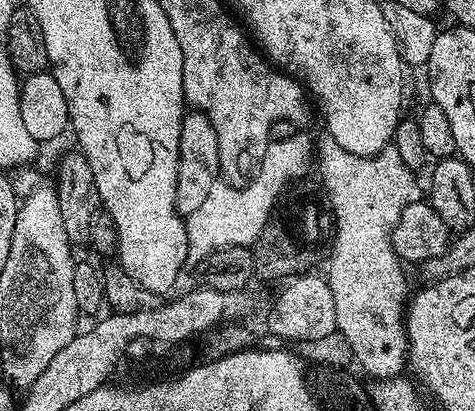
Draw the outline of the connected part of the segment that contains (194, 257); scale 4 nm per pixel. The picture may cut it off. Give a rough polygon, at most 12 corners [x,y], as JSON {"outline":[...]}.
{"outline":[[272,141],[247,184],[215,184],[186,218],[188,266],[254,246],[313,145]]}

